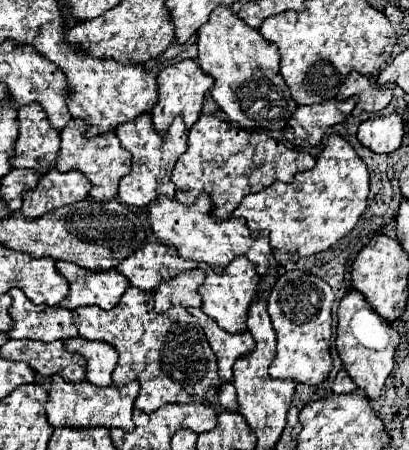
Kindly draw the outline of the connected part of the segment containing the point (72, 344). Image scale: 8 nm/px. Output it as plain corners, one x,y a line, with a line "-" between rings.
81,336
65,340
65,350
77,352
87,360
87,380
97,386
109,386
117,364
117,352
107,342
91,342

